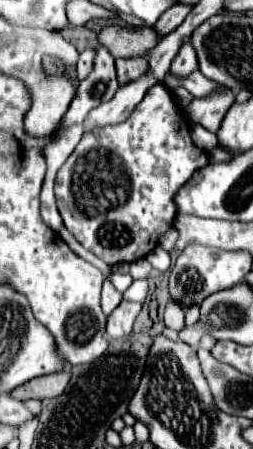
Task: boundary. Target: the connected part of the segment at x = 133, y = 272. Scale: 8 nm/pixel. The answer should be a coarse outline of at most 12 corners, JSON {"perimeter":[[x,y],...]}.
{"perimeter":[[146,258],[130,264],[134,280],[148,278],[152,266]]}

